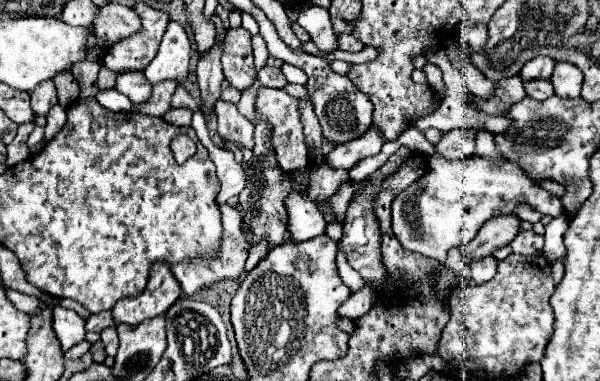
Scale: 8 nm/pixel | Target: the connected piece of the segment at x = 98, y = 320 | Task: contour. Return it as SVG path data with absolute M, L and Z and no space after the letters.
M102 311L102 313L90 315L86 319L86 331L96 331L98 333L98 331L102 331L106 327L112 327L112 325L116 325L114 319L112 319L112 311Z

